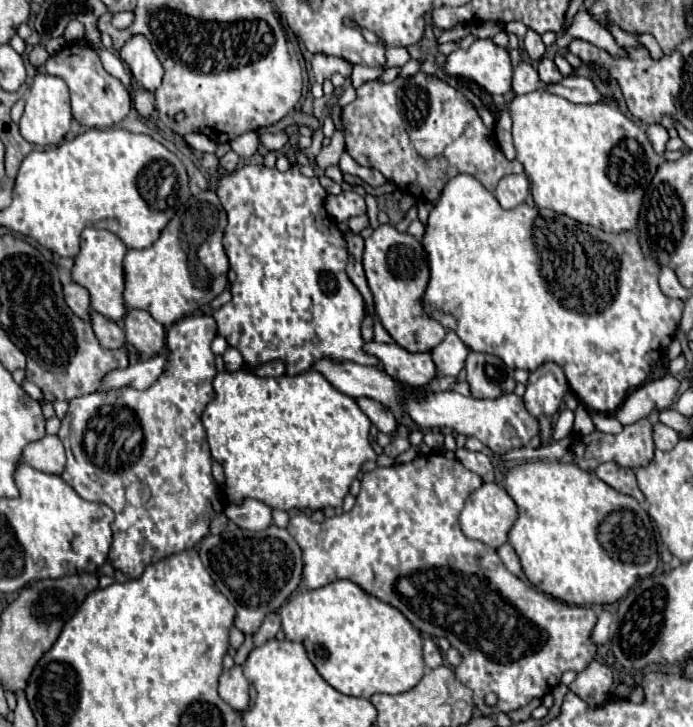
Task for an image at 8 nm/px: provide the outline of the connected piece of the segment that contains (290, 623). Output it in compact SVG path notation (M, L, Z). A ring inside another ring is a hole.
M332 581L320 589L294 593L280 609L282 631L288 641L300 641L316 671L340 693L370 699L374 693L404 693L424 675L422 637L392 605L364 593L352 581Z

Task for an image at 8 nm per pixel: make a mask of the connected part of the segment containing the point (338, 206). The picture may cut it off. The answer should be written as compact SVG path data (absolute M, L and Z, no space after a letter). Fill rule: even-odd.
M344 191L342 195L330 195L326 209L328 209L328 215L340 223L340 221L348 221L350 217L364 215L366 203L358 193Z

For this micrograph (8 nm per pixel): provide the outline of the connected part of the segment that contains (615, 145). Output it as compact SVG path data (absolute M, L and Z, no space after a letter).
M542 89L516 95L510 103L510 115L514 123L512 137L516 159L524 165L537 207L552 209L596 229L608 227L608 233L622 233L636 227L640 201L644 197L644 189L640 185L648 185L652 181L660 161L660 155L652 149L638 123L628 119L618 107L608 107L606 103L576 105L564 97L544 93Z

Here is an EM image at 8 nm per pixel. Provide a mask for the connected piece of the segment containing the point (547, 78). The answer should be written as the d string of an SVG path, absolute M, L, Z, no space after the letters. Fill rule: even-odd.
M542 57L538 63L538 75L542 79L542 83L558 83L562 79L558 67L554 65L552 59Z

